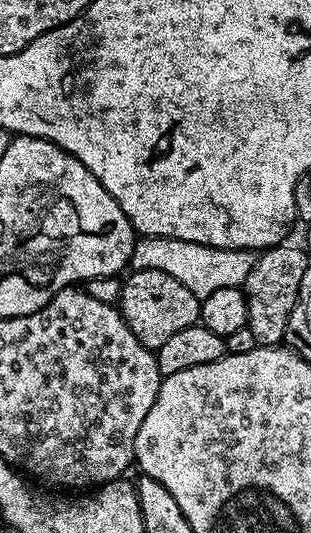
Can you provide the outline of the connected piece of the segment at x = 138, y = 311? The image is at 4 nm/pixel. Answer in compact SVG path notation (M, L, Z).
M138 269L123 278L118 308L130 331L134 331L138 343L155 351L178 331L186 331L186 327L199 322L200 302L201 298L195 297L190 287L182 287L174 275L166 275L166 271Z

